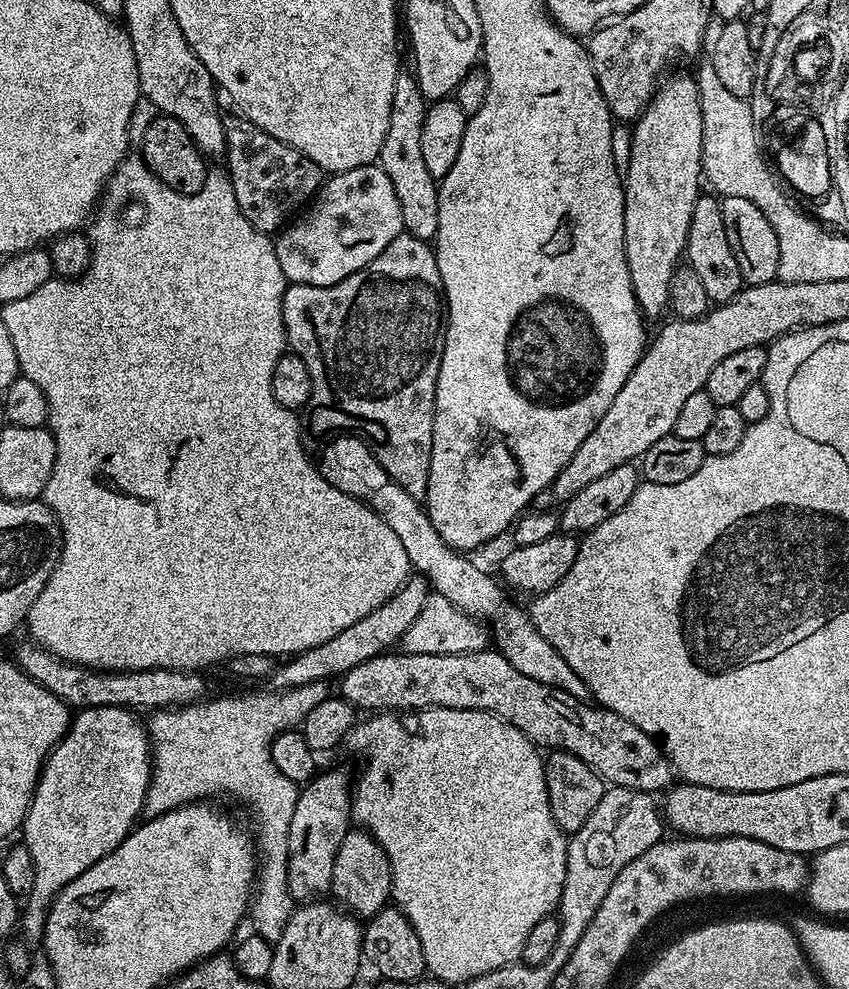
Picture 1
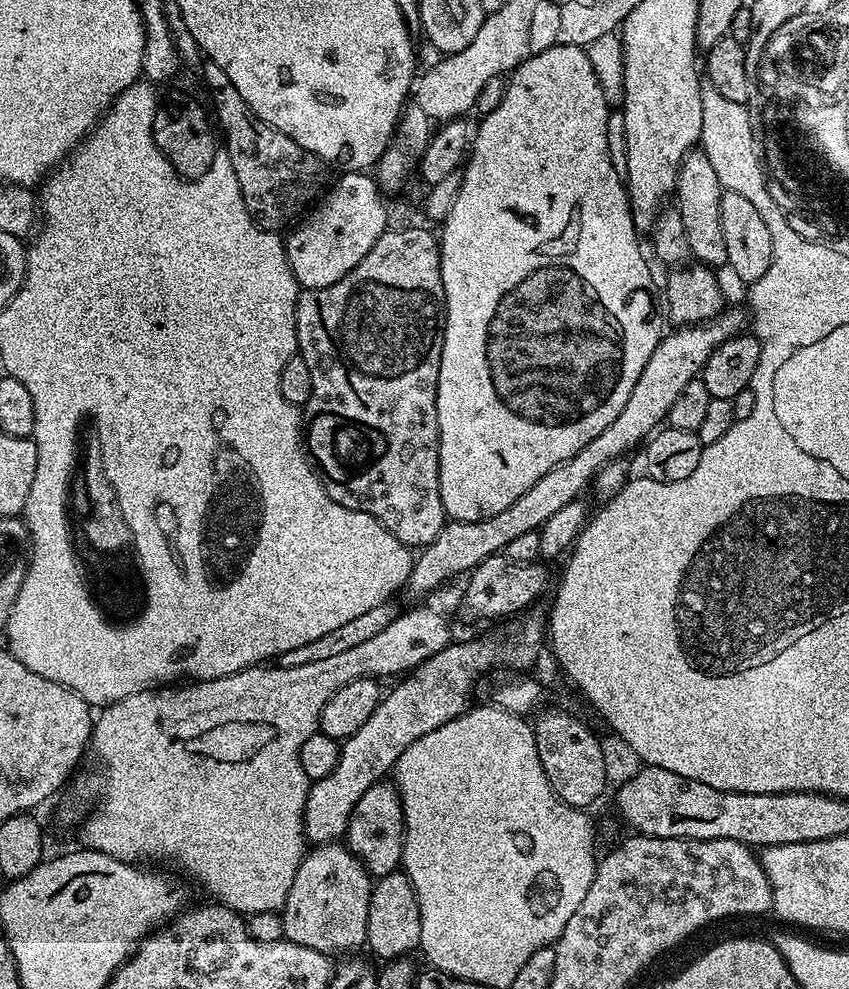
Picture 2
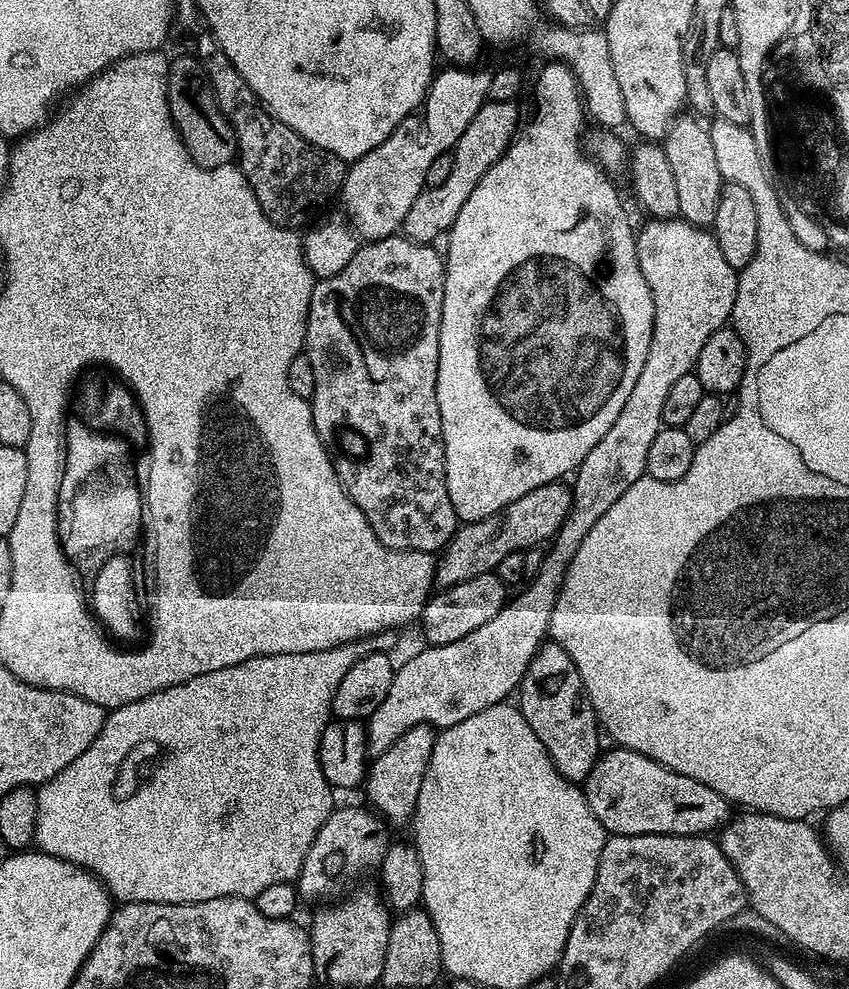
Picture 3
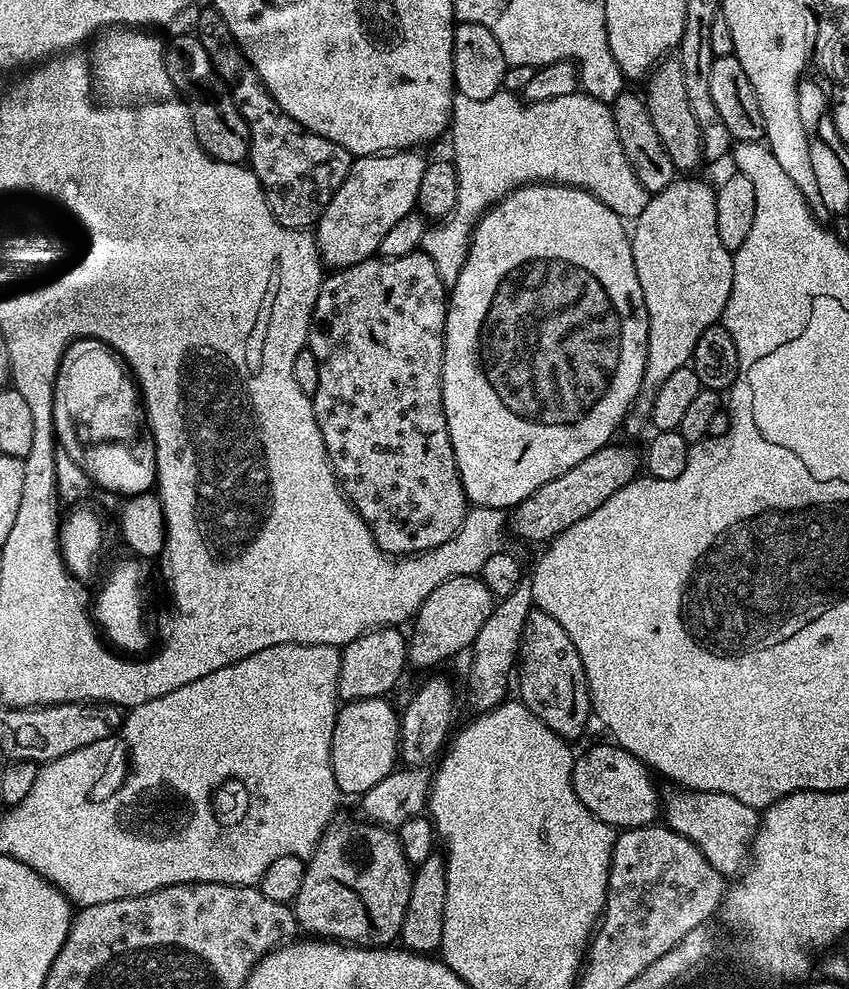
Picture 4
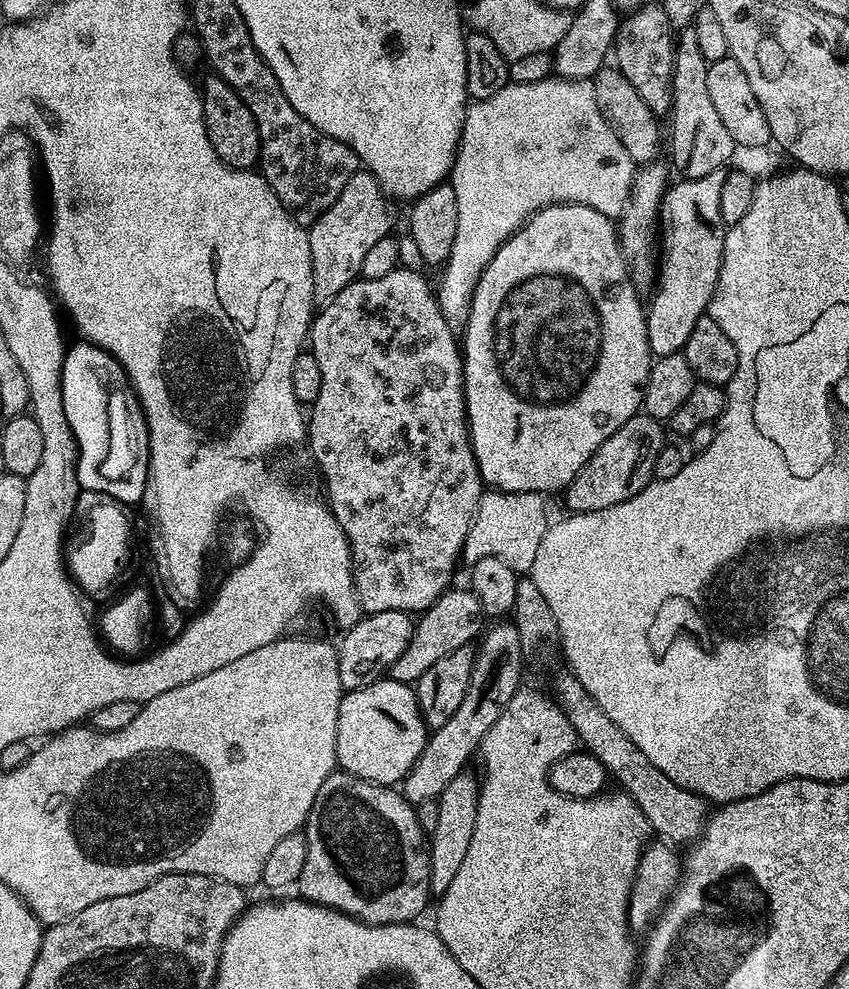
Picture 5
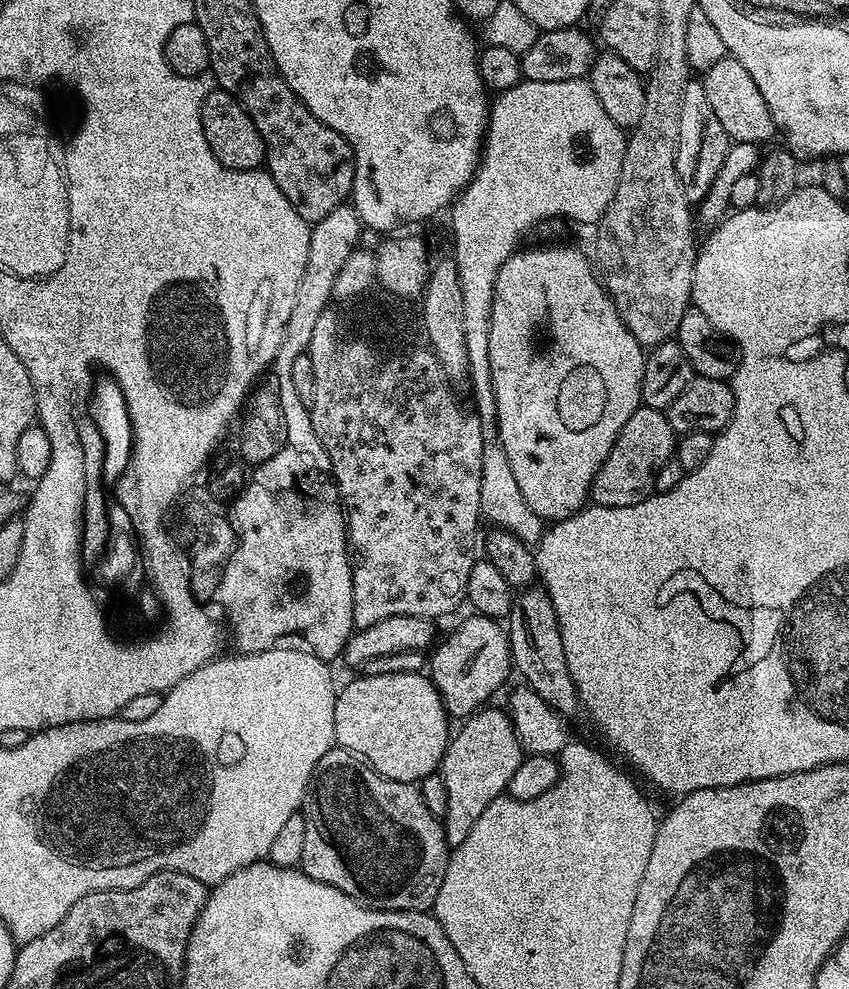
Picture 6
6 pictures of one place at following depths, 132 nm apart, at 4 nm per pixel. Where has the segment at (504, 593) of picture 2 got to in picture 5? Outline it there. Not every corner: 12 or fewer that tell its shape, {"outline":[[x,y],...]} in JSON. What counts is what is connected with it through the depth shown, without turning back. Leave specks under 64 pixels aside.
{"outline":[[449,587],[419,613],[391,679],[415,685],[481,635],[478,598]]}

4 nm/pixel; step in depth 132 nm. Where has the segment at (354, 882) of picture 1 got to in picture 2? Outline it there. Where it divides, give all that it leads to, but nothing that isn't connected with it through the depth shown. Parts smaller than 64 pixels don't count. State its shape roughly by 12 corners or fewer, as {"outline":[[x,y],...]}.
{"outline":[[395,783],[362,794],[346,846],[368,875],[404,859],[404,807]]}

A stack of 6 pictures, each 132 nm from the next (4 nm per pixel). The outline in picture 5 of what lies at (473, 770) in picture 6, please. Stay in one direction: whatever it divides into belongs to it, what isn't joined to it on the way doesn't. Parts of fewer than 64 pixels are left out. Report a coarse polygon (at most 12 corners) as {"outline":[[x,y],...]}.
{"outline":[[460,772],[438,797],[430,893],[450,890],[478,818],[480,785]]}

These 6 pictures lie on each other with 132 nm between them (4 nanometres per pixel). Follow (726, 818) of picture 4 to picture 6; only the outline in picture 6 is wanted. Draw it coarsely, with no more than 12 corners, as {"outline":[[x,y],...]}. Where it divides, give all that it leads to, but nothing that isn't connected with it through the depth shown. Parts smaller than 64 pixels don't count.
{"outline":[[515,597],[515,671],[561,717],[581,711],[554,606]]}

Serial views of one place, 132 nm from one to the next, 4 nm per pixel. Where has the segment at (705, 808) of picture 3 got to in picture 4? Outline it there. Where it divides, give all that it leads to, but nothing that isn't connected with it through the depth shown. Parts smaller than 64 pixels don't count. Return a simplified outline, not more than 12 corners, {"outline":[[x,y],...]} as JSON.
{"outline":[[615,743],[572,762],[572,789],[613,829],[647,828],[658,796]]}

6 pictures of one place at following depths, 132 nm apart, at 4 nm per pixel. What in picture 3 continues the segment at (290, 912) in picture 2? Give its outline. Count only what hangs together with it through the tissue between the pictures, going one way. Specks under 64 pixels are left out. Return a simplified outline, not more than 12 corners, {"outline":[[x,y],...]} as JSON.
{"outline":[[337,807],[296,879],[335,901],[379,869],[390,828],[371,807]]}

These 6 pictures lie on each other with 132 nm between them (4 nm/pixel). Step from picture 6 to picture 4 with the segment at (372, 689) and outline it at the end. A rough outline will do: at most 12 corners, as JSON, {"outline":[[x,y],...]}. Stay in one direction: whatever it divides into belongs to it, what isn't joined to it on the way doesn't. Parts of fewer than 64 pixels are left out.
{"outline":[[391,699],[337,711],[330,766],[359,798],[397,767],[402,716]]}

